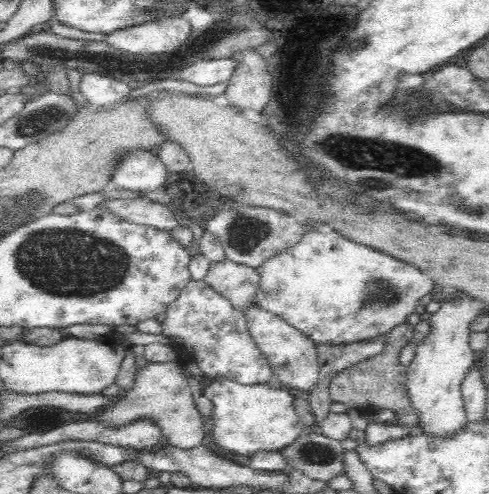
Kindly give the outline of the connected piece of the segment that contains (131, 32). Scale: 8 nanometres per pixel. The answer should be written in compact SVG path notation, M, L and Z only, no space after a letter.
M177 16L121 28L107 34L106 42L123 52L152 56L177 51L191 34L189 21Z

